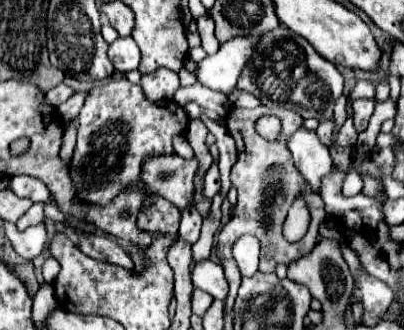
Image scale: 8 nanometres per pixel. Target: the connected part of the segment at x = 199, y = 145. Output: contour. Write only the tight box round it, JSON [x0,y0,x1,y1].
[185,120,213,192]

